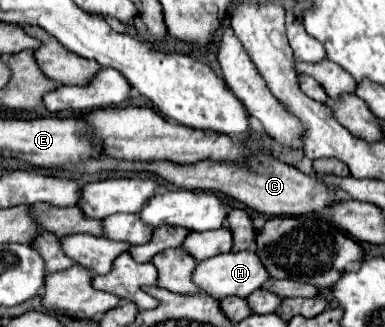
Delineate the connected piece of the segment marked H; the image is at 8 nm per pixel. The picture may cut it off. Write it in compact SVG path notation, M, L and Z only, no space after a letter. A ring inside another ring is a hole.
M242 250L242 252L230 252L230 254L220 254L214 258L208 258L204 262L200 262L196 266L196 272L192 276L196 280L196 284L200 284L200 288L214 296L214 298L224 298L230 294L238 294L238 296L250 296L254 290L262 288L262 284L266 280L270 280L268 270L264 268L262 260L258 258L258 254L254 250Z

